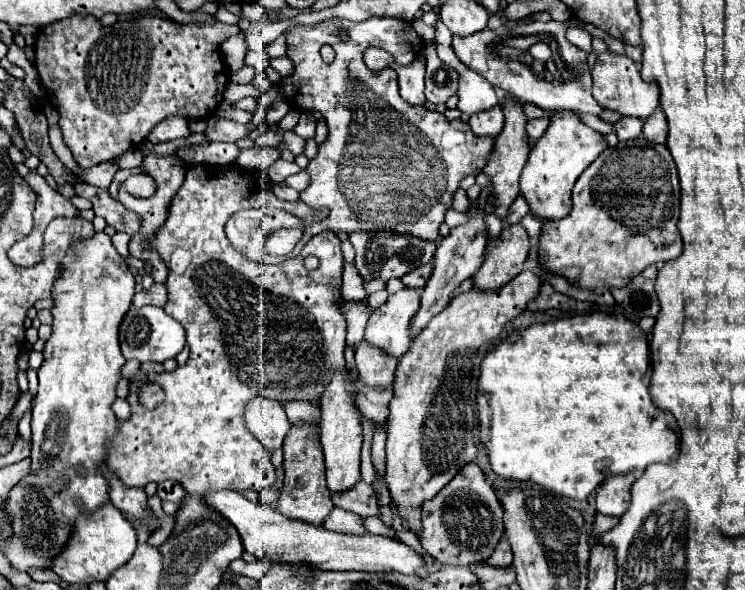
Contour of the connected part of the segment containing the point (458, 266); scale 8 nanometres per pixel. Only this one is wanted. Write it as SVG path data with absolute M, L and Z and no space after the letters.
M469 201L469 207L467 207L467 223L465 225L459 225L459 227L453 227L449 231L447 237L443 237L443 241L437 243L437 251L435 251L435 257L433 257L433 273L429 277L429 281L425 283L423 287L423 293L421 293L421 307L417 311L417 315L411 319L411 337L417 337L421 333L421 329L437 315L441 313L455 289L469 277L473 277L477 271L479 271L479 265L483 265L483 259L485 259L485 247L489 243L489 237L487 237L487 225L483 221L483 209L481 209L481 203L479 201Z

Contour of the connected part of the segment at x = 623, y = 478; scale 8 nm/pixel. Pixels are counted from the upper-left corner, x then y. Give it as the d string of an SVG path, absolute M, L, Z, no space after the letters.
M633 473L607 477L597 489L597 511L621 517L631 503L631 485L635 479L637 477Z

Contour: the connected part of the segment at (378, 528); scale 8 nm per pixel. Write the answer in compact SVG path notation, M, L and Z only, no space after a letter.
M367 517L363 519L363 527L369 531L369 533L377 533L377 535L387 535L387 533L393 533L391 529L387 529L383 525L383 521L379 517Z

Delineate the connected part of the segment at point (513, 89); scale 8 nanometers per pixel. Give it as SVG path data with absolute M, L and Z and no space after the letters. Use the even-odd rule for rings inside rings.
M571 15L571 19L565 23L535 21L531 25L523 25L523 35L517 37L505 25L495 31L483 29L471 37L453 37L453 49L469 69L483 75L493 87L501 87L523 103L535 103L537 107L549 111L569 109L579 113L601 115L603 107L591 95L593 81L587 65L587 53L565 39L565 33L573 25L573 19L575 23L583 25L583 21L575 15ZM535 43L545 43L551 55L543 61L537 59L531 51Z

